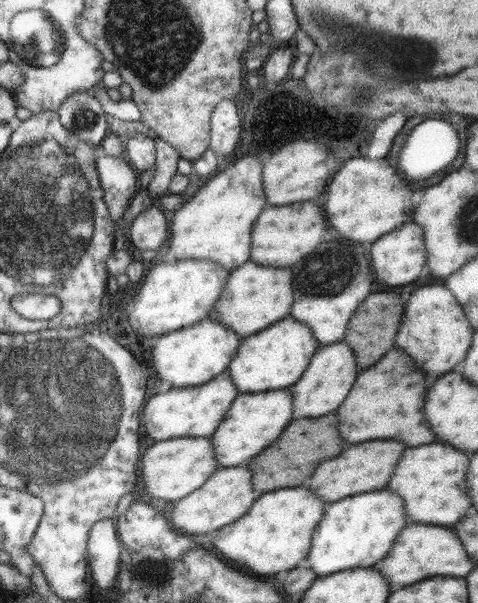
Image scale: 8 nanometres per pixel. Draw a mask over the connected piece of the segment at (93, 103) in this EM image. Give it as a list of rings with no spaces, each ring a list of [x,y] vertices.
[[[77,91],[69,95],[57,112],[61,124],[69,132],[98,148],[110,133],[107,113],[103,110],[101,102],[86,91]]]

